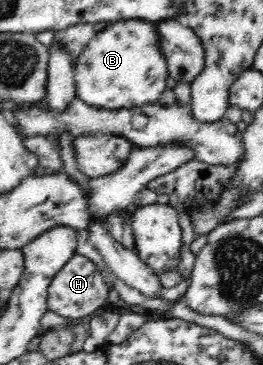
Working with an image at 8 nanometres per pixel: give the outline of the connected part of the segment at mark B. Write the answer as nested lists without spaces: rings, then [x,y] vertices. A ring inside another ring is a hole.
[[[142,19],[111,23],[76,56],[73,72],[76,98],[97,109],[119,110],[158,103],[169,74],[160,51],[157,24]]]

